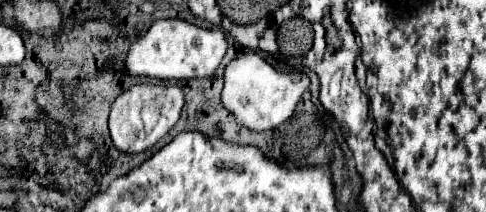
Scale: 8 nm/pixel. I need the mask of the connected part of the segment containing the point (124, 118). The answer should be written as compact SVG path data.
M134 84L124 90L112 104L110 136L118 150L138 154L154 146L180 118L184 106L184 92L178 86L166 84Z

